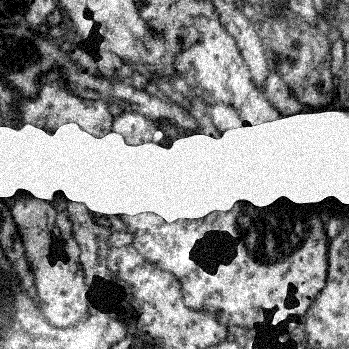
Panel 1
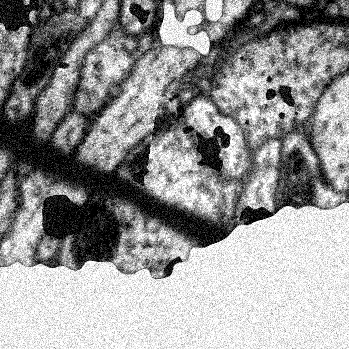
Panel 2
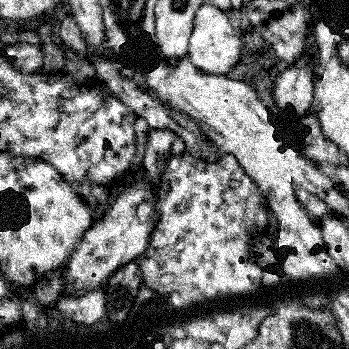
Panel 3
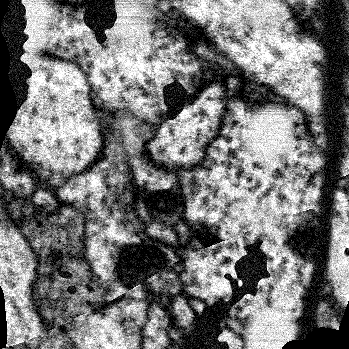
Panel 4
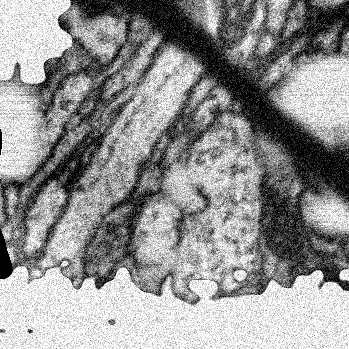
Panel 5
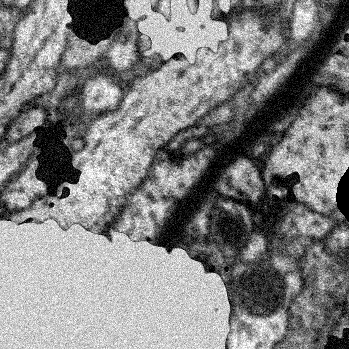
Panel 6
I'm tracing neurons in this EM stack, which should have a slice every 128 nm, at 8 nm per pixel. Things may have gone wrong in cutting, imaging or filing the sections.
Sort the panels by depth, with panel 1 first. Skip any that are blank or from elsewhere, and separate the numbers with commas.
1, 2, 4, 6, 3, 5

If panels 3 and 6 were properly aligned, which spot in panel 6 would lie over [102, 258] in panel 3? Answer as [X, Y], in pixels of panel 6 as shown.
[252, 203]

